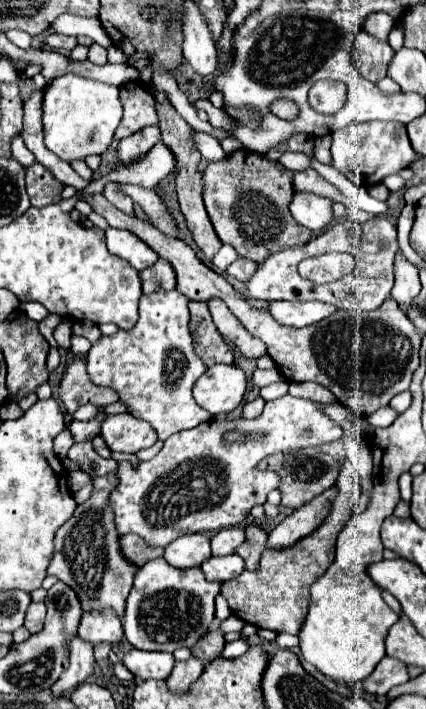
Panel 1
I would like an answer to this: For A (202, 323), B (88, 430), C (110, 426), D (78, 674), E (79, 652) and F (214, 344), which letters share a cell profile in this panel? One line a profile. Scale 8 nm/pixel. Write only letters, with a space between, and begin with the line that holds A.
A F
B
C
D E

